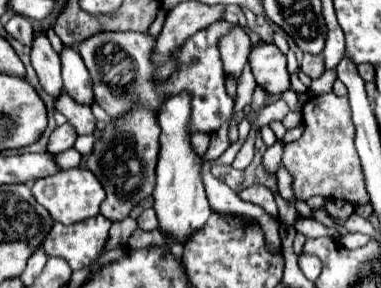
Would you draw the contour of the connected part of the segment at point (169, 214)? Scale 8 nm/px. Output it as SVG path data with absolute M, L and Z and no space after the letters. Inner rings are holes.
M184 90L180 94L168 96L158 112L158 124L162 128L160 134L160 156L158 156L158 166L156 166L156 188L154 188L154 210L160 220L160 230L168 234L170 238L178 242L186 242L198 228L206 224L206 218L212 214L208 206L208 198L204 192L204 182L202 182L202 166L204 160L198 156L190 144L190 94Z

